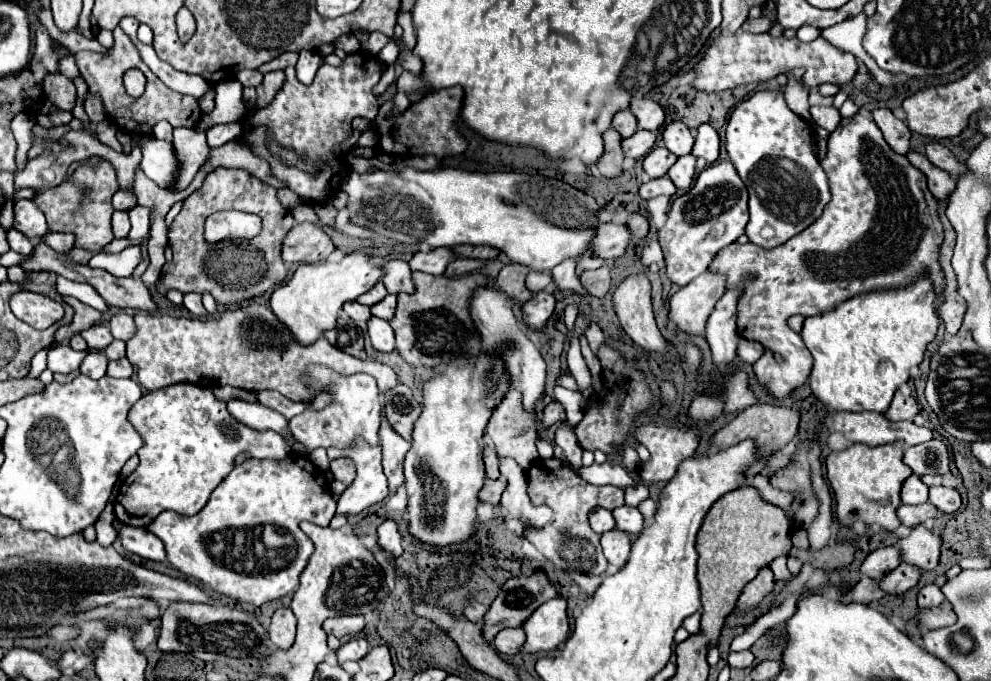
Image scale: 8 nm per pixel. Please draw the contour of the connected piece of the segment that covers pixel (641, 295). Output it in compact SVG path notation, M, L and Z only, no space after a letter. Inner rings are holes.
M635 274L623 280L613 294L613 302L621 328L639 348L651 354L667 352L667 342L653 318L651 284L645 274Z

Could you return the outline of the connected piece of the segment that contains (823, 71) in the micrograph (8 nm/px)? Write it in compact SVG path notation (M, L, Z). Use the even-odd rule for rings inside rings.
M739 30L729 36L719 36L719 42L709 46L703 60L697 64L697 78L695 78L693 86L697 90L717 92L717 90L735 88L735 86L741 86L747 82L769 80L769 78L775 78L779 72L789 76L784 95L787 105L797 115L812 123L808 101L809 88L815 88L823 82L831 82L831 84L839 84L839 86L849 84L857 72L857 60L853 54L843 52L843 50L835 48L833 44L829 44L823 36L805 44L805 42L799 42L797 38L787 40L783 36L773 38L767 32L751 34L751 32ZM793 68L805 68L805 74L801 76L801 80L791 76Z

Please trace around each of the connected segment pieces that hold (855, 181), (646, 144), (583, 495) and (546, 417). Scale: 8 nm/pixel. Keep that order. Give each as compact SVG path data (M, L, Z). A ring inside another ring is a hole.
M855 114L853 118L849 120L841 120L839 128L835 128L835 132L831 132L829 136L829 146L827 146L827 156L821 160L821 166L823 170L827 172L829 176L829 188L831 188L831 202L827 204L825 212L821 214L819 220L815 220L815 224L811 224L809 228L805 228L803 232L799 232L797 236L793 236L791 240L787 240L787 244L781 244L779 248L769 248L769 250L763 250L759 248L757 244L729 244L727 248L723 248L715 260L709 264L709 272L719 272L721 276L725 276L725 282L727 282L727 290L731 288L741 288L741 296L739 296L739 304L737 304L737 332L739 336L743 336L745 340L751 340L751 342L759 342L763 348L765 348L765 354L753 364L753 372L757 376L757 382L777 400L783 400L787 398L795 388L801 388L807 380L809 380L809 374L811 374L811 368L813 368L813 356L809 354L809 350L805 348L801 336L797 332L793 332L789 326L787 326L787 320L793 316L793 314L803 314L803 316L813 316L813 314L825 314L825 312L831 312L835 310L841 302L849 300L849 298L855 298L859 294L867 294L867 292L877 292L877 290L893 290L893 284L897 288L903 288L903 286L911 286L915 284L915 280L919 276L927 276L935 288L935 294L937 294L937 300L941 298L941 290L943 290L943 282L945 282L945 276L943 276L943 270L939 266L939 246L943 242L943 226L939 222L939 214L937 214L937 200L931 196L929 188L927 188L927 180L925 176L913 168L909 164L909 160L901 154L895 154L891 152L889 144L883 140L883 134L881 130L877 128L877 124L869 118L869 116L861 116L861 114ZM773 354L781 354L783 356L783 362L775 362Z
M639 128L633 136L623 140L623 152L625 152L625 156L629 156L629 158L641 158L641 156L649 154L653 144L655 144L655 138L657 138L655 132L647 132L647 130Z
M561 424L555 432L555 442L563 448L565 458L549 458L549 460L535 460L529 468L529 496L533 504L545 504L553 510L553 520L541 528L541 530L525 530L523 536L547 558L551 560L557 568L563 568L567 572L581 572L581 574L595 574L601 576L605 574L609 562L605 560L599 544L599 534L595 534L589 528L587 514L593 508L617 508L625 504L623 490L617 486L593 486L585 482L575 468L581 466L581 448L579 442L575 440L573 428L569 424Z
M553 400L545 406L543 410L543 416L541 416L541 428L549 428L553 424L559 424L565 420L565 408L561 406L561 402Z

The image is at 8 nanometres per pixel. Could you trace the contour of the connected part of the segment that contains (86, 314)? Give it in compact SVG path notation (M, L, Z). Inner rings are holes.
M67 296L65 302L75 310L73 314L73 320L69 326L61 326L57 332L55 332L55 340L53 342L63 342L67 336L73 336L73 334L81 334L83 330L95 326L101 322L101 312L93 310L91 306L85 306L83 302Z

